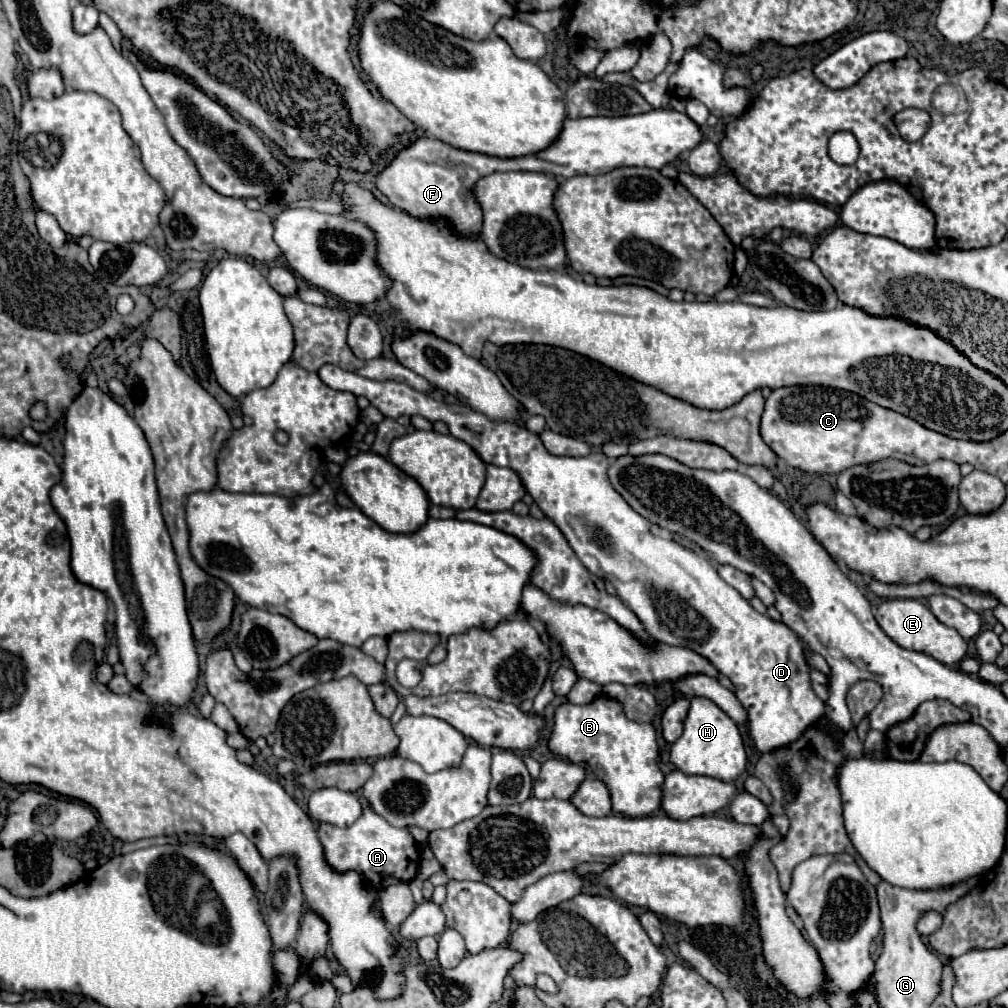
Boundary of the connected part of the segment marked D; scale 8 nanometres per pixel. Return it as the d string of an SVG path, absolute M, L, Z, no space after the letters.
M330 363L324 365L318 371L318 375L332 389L348 391L356 397L364 395L376 409L380 409L384 417L398 419L400 415L408 415L408 417L422 415L428 421L444 421L450 429L450 435L468 443L484 463L514 469L520 475L526 491L538 503L538 507L564 533L564 537L568 539L578 559L584 563L584 567L594 575L608 579L616 587L618 597L636 613L636 617L642 621L644 629L652 639L696 651L734 683L736 697L748 711L750 735L762 753L794 743L798 737L802 737L802 733L812 723L820 721L820 717L824 715L824 701L814 693L810 683L810 663L806 655L806 643L786 623L774 621L768 615L760 615L734 587L730 587L726 581L718 577L714 565L706 555L698 555L696 551L672 539L654 537L650 533L650 523L642 515L634 513L634 509L630 509L630 505L626 505L626 501L610 485L606 475L610 461L606 455L590 453L588 457L556 457L548 453L540 437L528 431L524 425L494 423L482 413L476 413L466 405L464 405L464 413L458 413L454 411L454 407L448 407L446 403L438 403L426 393L420 393L404 383L372 381Z

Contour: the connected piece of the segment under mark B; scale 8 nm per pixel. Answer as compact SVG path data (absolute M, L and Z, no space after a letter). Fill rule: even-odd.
M600 695L590 705L560 705L554 715L548 747L568 761L588 763L598 779L606 783L614 813L646 817L660 811L664 775L656 763L656 729L648 723L630 721L618 701Z

